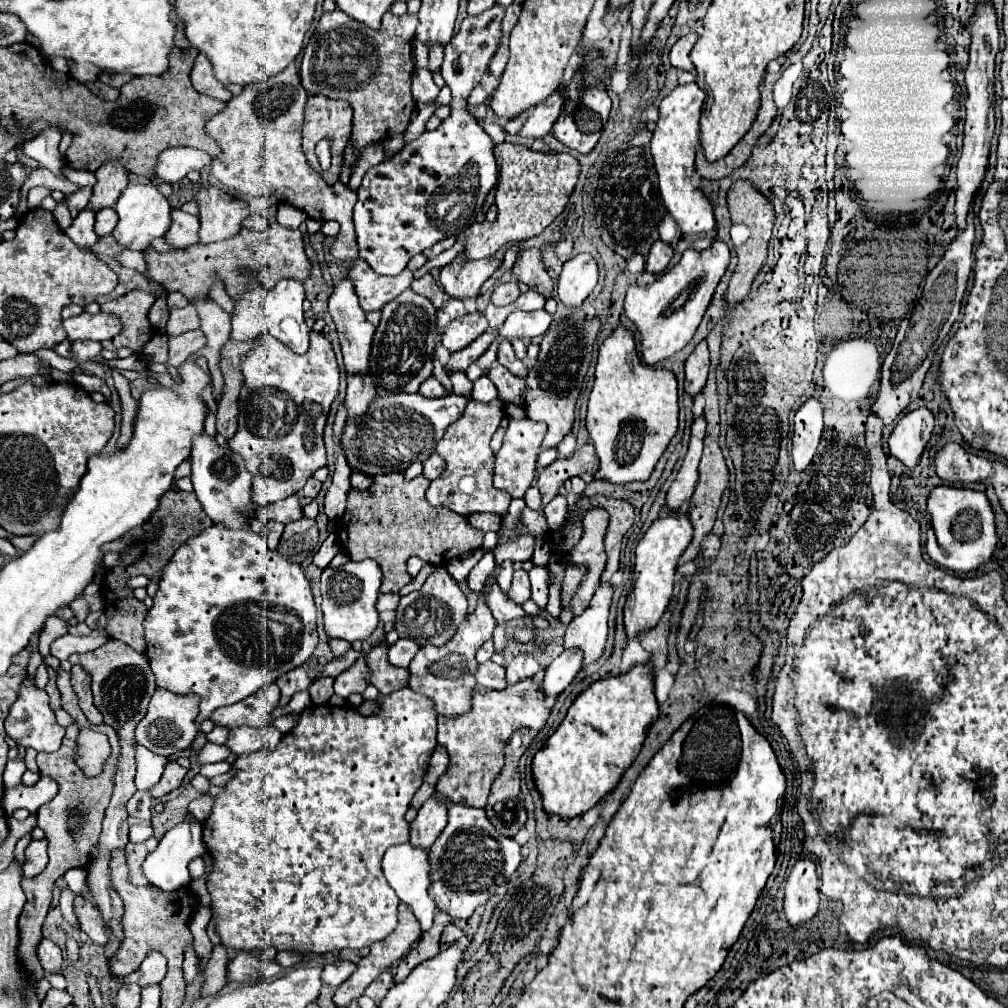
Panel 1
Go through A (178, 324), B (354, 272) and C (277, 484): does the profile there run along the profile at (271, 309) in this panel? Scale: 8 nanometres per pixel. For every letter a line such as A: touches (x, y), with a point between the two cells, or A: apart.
A: apart
B: apart
C: touches (290, 348)

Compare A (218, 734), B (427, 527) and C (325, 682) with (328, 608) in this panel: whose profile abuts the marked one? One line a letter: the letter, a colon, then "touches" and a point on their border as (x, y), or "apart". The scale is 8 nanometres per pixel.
A: apart
B: touches (376, 563)
C: apart

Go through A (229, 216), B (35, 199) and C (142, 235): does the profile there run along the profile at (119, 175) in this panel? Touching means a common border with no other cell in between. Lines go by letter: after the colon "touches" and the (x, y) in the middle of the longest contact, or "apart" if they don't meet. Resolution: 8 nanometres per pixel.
A: apart
B: apart
C: touches (120, 194)

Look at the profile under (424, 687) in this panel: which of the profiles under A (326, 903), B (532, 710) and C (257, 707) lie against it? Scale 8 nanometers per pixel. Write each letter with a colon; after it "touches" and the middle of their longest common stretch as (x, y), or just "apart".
A: touches (426, 697)
B: touches (460, 714)
C: apart

